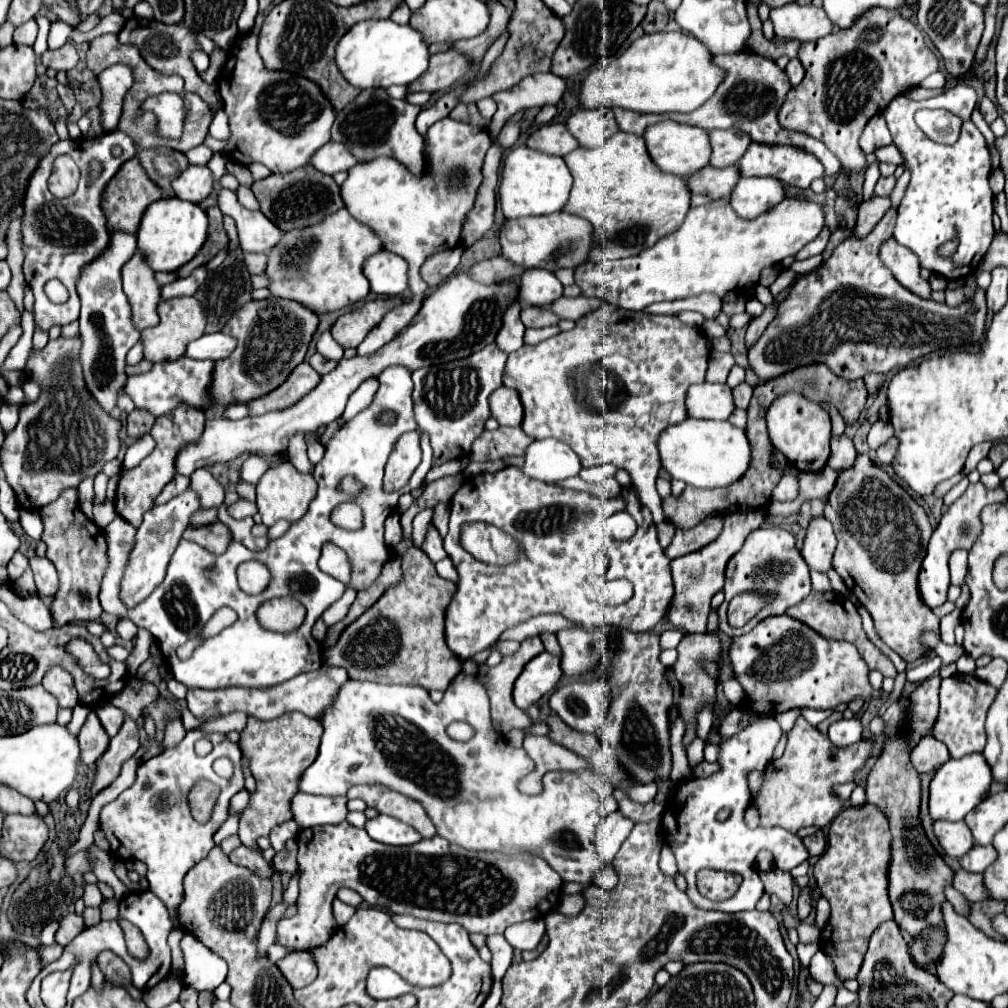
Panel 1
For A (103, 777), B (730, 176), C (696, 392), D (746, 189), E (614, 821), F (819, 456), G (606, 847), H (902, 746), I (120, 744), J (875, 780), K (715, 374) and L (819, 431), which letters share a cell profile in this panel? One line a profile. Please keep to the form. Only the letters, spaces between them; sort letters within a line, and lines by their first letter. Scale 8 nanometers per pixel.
A I
B
C
D
E G
F L
H J
K

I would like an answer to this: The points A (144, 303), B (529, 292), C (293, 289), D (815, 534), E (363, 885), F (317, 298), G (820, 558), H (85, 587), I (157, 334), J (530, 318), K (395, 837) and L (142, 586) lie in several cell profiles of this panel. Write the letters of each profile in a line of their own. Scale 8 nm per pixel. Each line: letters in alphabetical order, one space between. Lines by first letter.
A
B
C F
D G
E
H
I
J
K
L

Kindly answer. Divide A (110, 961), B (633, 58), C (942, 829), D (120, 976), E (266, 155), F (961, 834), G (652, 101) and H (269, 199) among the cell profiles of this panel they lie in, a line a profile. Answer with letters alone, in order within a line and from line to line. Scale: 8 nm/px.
A D
B G
C F
E
H

